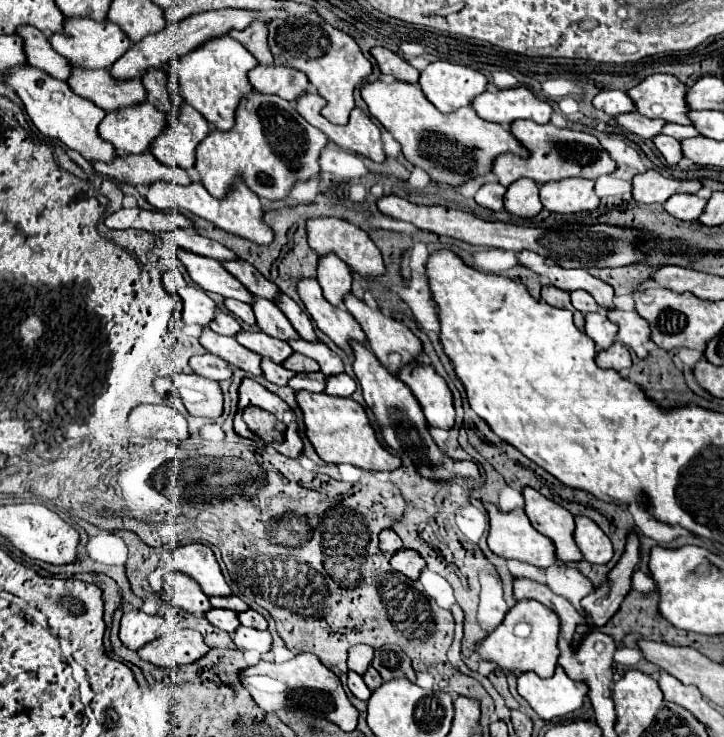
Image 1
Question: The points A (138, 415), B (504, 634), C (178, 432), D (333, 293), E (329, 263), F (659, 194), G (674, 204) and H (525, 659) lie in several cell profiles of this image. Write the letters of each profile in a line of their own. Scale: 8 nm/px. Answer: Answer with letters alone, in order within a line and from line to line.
A C
B H
D E
F
G

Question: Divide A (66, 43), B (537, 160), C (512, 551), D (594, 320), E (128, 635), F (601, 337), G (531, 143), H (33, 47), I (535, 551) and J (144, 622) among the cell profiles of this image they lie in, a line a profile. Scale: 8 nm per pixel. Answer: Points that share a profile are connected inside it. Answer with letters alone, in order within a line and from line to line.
A
B G
C I
D F
E J
H

